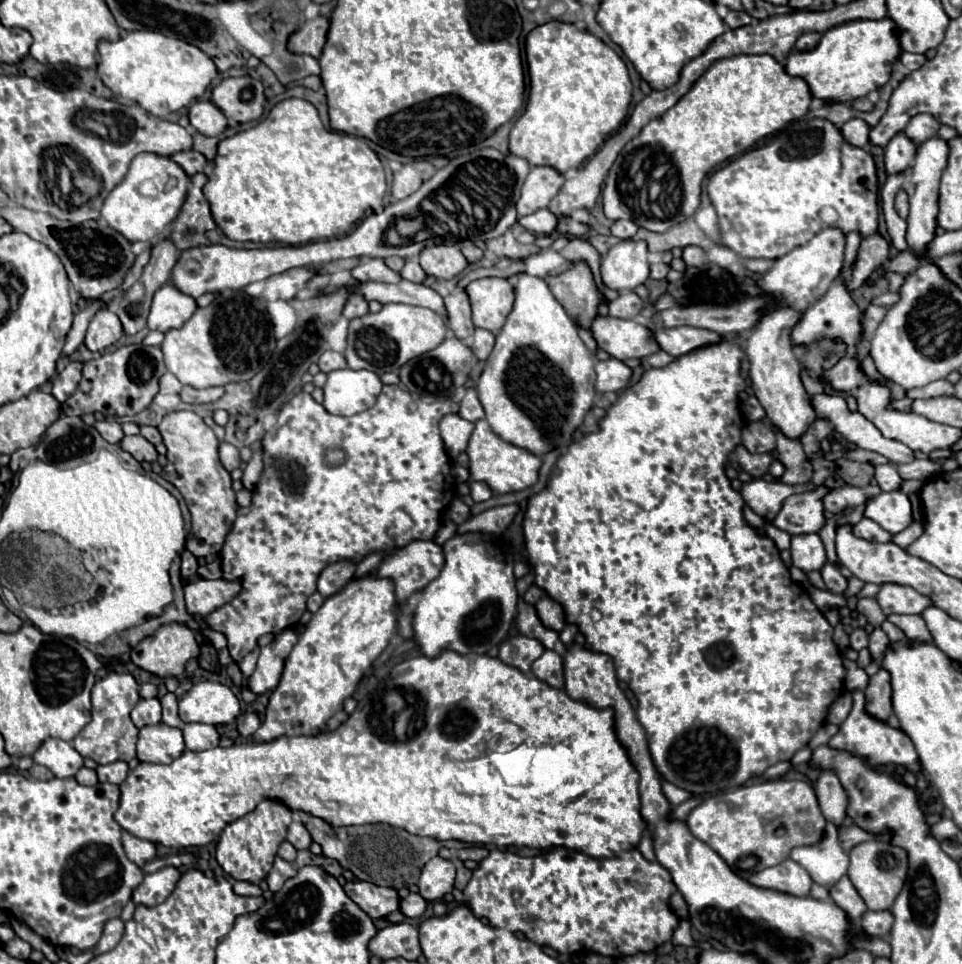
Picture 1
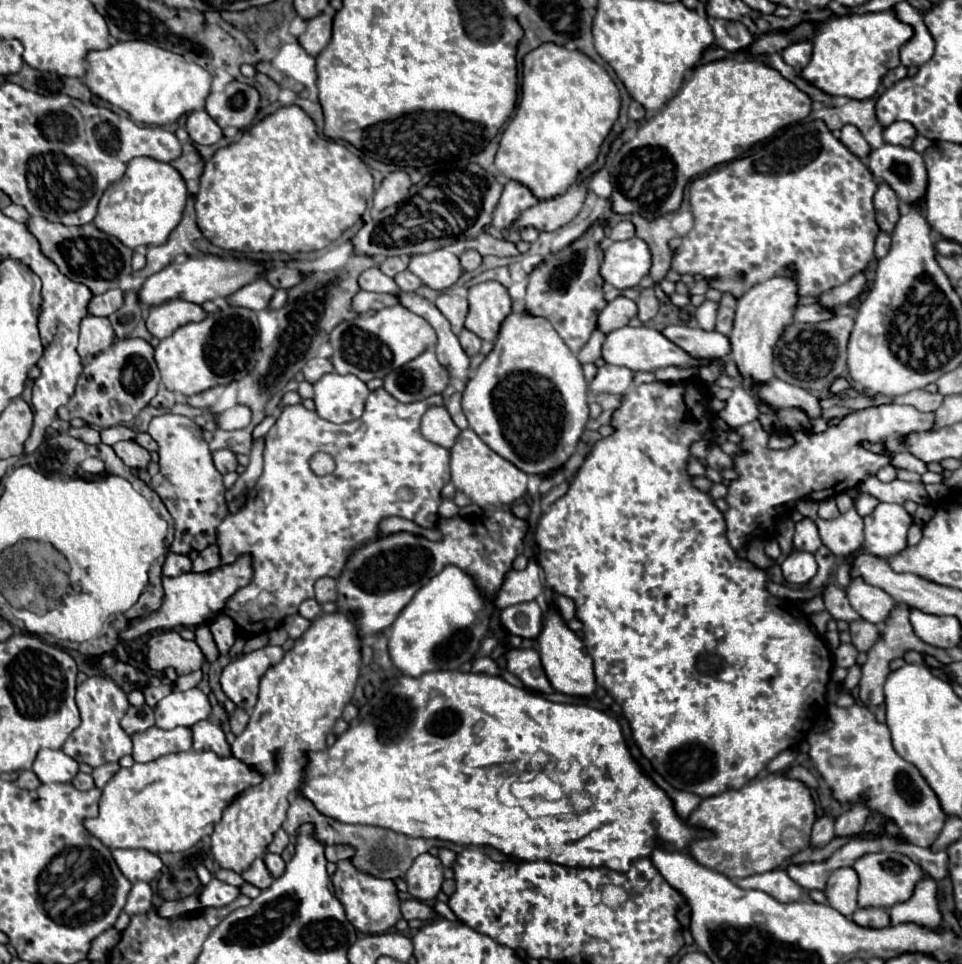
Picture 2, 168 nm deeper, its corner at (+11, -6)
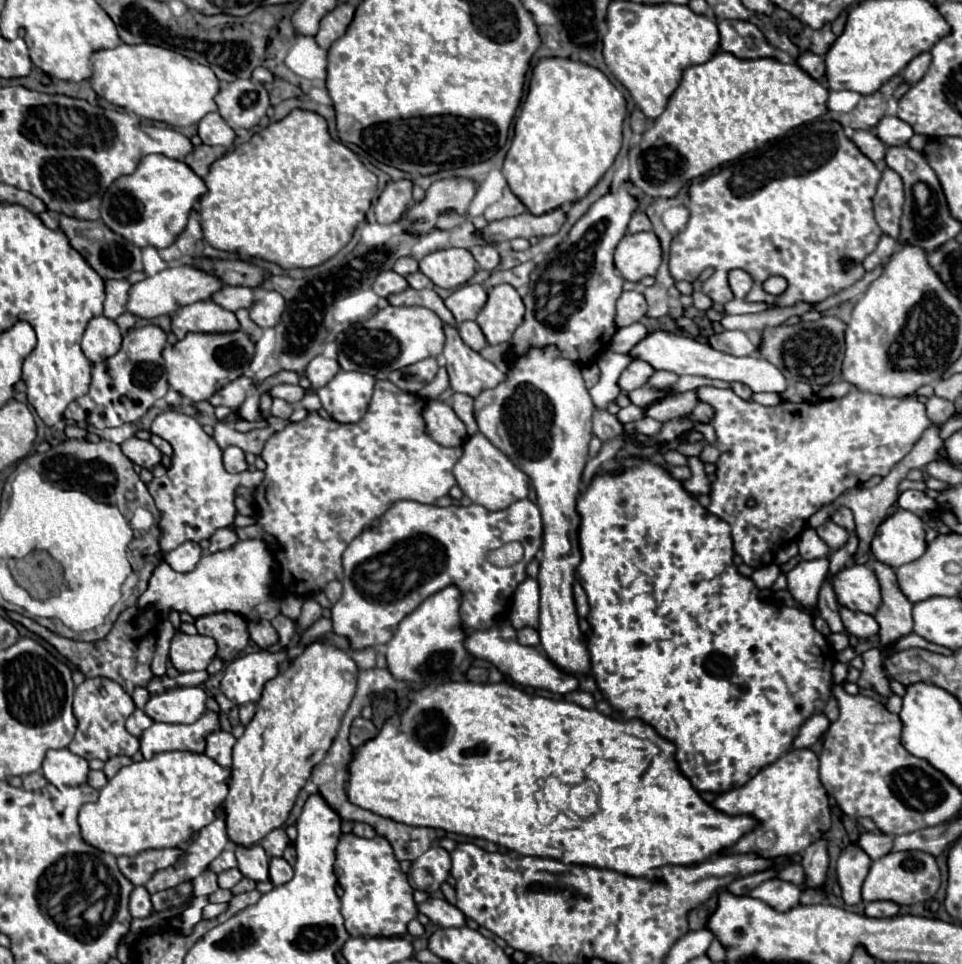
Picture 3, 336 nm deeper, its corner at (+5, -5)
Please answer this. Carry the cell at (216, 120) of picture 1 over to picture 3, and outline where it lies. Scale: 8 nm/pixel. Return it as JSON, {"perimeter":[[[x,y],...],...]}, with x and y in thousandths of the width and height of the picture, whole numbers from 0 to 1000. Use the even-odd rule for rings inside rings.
{"perimeter":[[[219,116],[207,127],[207,143],[215,151],[238,154],[244,145],[244,137],[240,131],[236,131],[236,127],[230,122],[228,116]]]}

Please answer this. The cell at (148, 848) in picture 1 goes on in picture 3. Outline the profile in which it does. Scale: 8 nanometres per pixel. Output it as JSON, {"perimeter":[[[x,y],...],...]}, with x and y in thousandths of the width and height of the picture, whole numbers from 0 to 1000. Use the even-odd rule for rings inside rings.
{"perimeter":[[[188,880],[151,882],[151,884],[147,884],[144,888],[138,888],[138,890],[134,890],[134,888],[124,888],[124,890],[122,890],[122,896],[124,896],[126,907],[128,907],[138,919],[144,919],[144,917],[151,917],[151,915],[159,909],[159,905],[182,896],[188,886],[190,886]]]}

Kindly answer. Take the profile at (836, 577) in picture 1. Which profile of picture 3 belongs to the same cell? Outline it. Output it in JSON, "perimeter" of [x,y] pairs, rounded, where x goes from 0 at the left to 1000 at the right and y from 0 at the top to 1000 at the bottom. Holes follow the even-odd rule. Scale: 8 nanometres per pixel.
{"perimeter":[[[874,631],[874,643],[878,647],[880,658],[885,658],[885,660],[889,660],[893,664],[903,664],[903,662],[914,658],[914,647],[905,637]]]}

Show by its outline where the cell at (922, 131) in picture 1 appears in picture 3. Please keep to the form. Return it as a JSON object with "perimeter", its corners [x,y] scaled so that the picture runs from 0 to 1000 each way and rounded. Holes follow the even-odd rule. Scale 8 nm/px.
{"perimeter":[[[918,120],[912,129],[912,141],[922,151],[941,151],[949,141],[949,135],[932,120]]]}

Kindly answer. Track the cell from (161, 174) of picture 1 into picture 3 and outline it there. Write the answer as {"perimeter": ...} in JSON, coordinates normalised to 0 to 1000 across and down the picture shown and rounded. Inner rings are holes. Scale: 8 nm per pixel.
{"perimeter":[[[155,160],[134,183],[124,183],[107,203],[105,228],[144,257],[174,257],[194,232],[201,212],[215,199],[213,189],[188,166]]]}

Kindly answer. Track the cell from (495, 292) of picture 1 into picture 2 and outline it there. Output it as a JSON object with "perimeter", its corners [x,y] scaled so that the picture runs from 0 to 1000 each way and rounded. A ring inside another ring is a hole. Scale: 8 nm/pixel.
{"perimeter":[[[504,291],[488,298],[488,327],[483,341],[502,354],[515,354],[521,333],[531,325],[531,308],[517,291]]]}

